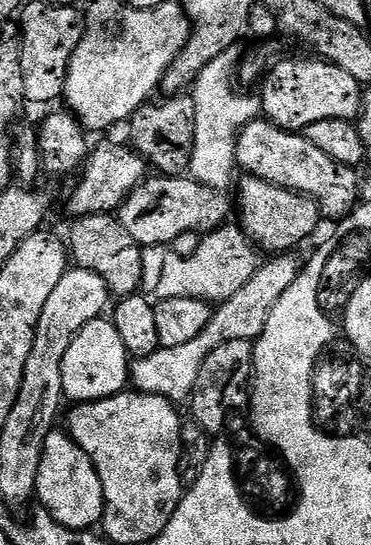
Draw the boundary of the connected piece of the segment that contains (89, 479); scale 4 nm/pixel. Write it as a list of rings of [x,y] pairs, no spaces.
[[[52,431],[45,439],[45,451],[41,455],[41,471],[37,471],[37,501],[48,509],[61,523],[70,529],[95,529],[103,520],[103,488],[101,479],[85,451],[66,431]]]

